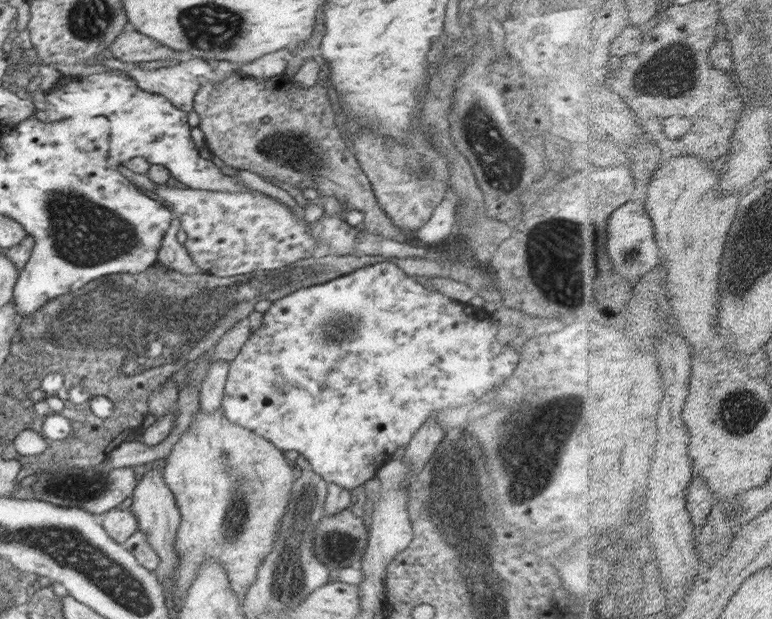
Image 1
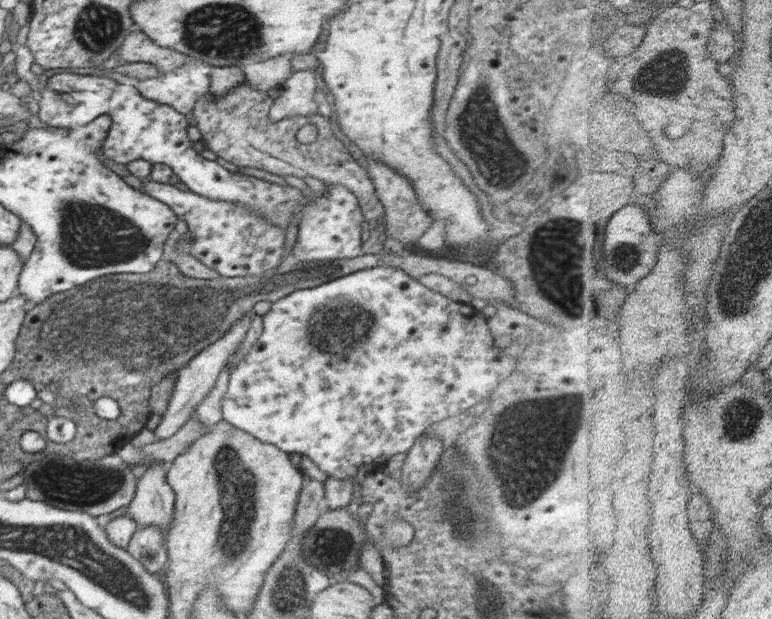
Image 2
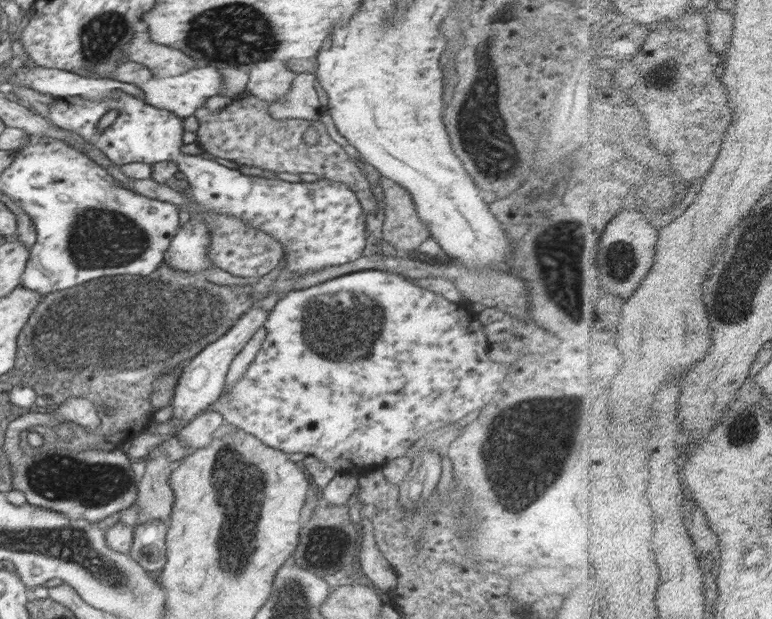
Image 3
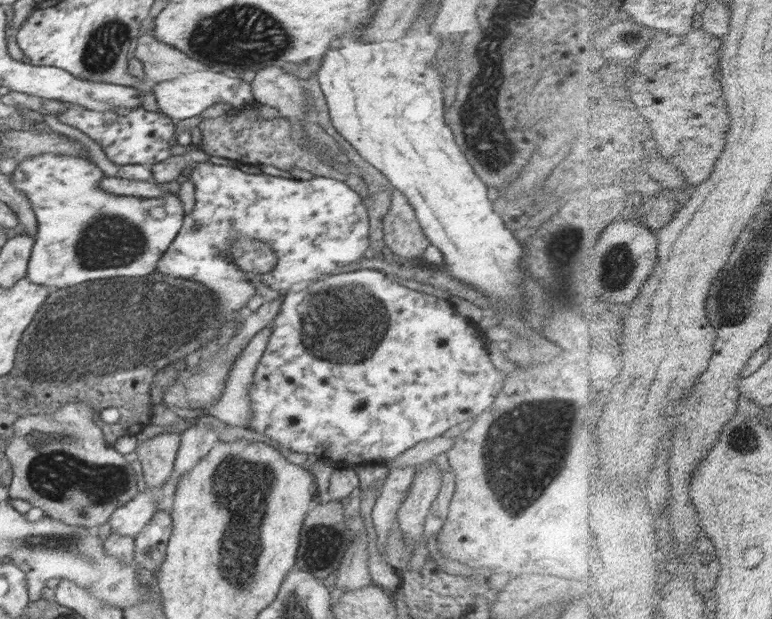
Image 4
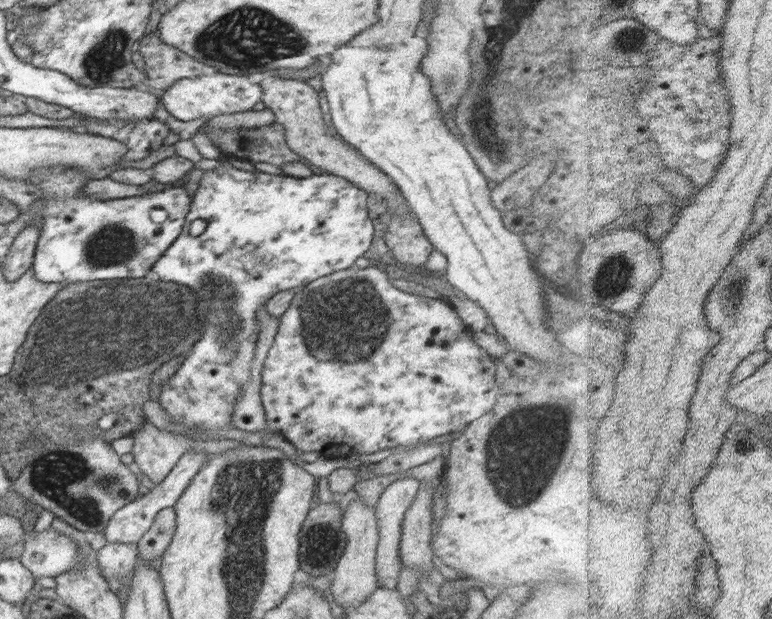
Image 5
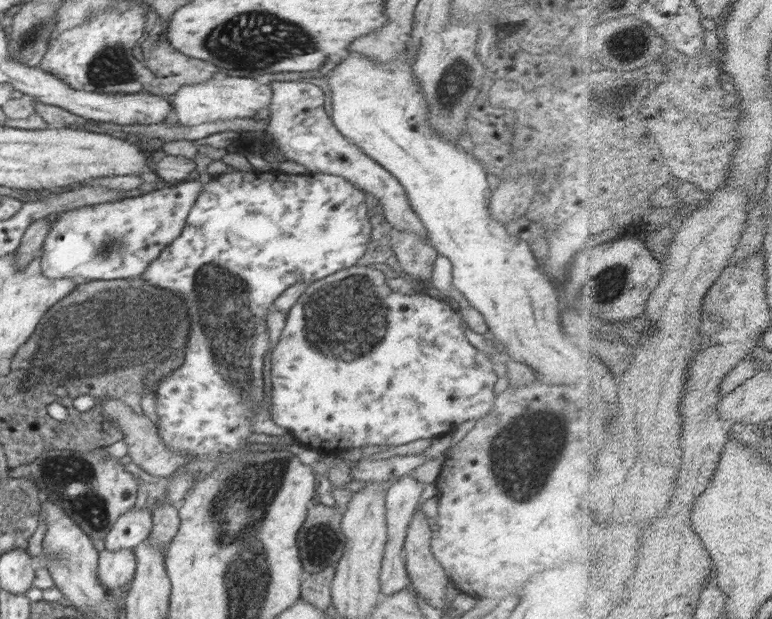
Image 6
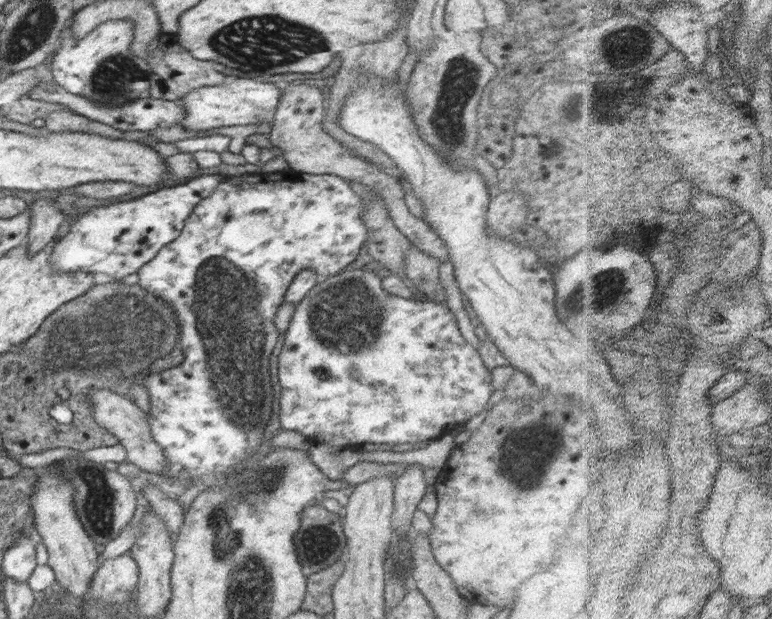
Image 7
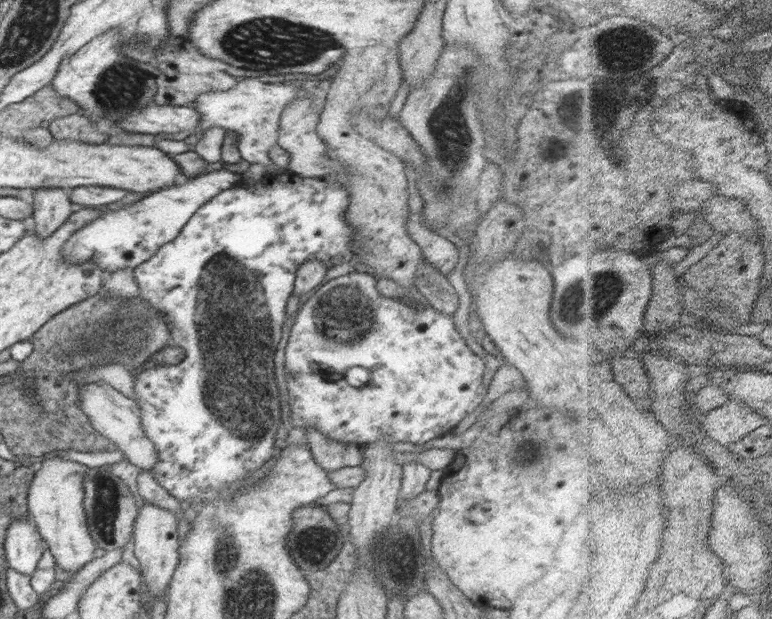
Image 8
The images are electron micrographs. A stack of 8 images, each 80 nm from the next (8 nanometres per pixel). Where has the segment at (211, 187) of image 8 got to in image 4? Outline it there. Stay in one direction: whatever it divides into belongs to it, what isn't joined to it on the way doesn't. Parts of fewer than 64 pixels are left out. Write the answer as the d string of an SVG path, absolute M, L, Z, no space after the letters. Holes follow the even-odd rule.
M49 152L29 156L11 173L12 186L30 199L37 216L35 245L26 276L30 282L58 290L101 278L146 277L156 270L157 262L183 225L185 214L182 200L174 193L168 193L164 199L106 193L98 187L102 177L106 175L88 158Z

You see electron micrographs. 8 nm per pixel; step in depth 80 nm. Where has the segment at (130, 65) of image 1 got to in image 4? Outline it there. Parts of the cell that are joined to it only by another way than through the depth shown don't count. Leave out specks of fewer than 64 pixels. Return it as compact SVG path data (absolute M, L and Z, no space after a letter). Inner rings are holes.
M213 69L201 70L158 82L152 92L156 96L156 102L158 102L161 112L174 120L184 120L185 118L198 116L206 108L216 106L216 104L230 104L234 109L240 109L256 101L251 84L244 81L241 74L222 73Z

